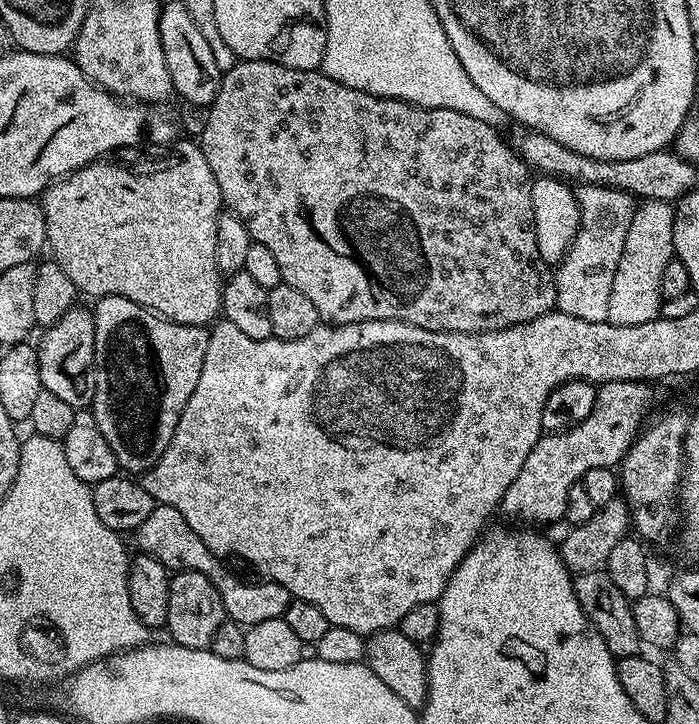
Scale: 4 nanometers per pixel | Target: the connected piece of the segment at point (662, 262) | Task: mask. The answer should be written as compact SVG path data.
M646 200L637 207L627 231L625 250L614 273L607 323L632 326L660 316L662 270L666 270L666 262L674 258L675 217L675 207L666 200Z

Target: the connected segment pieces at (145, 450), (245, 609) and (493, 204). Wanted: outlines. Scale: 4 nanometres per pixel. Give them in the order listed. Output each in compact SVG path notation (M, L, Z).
M102 296L95 304L96 389L90 411L110 442L117 465L125 473L143 474L170 446L178 418L198 386L209 329L168 320L121 296Z
M157 504L156 509L150 514L150 518L146 518L146 522L142 522L142 526L136 528L134 539L136 539L137 546L140 547L137 549L143 555L158 558L158 562L165 564L169 570L187 570L210 578L210 582L216 587L222 598L222 606L227 619L235 620L241 626L281 619L284 611L288 609L290 602L294 599L286 590L286 586L273 580L265 579L260 582L264 584L251 584L248 580L239 580L224 565L227 563L221 557L213 554L206 546L206 542L202 542L202 538L198 538L198 534L194 534L194 530L190 530L186 518L182 518L182 514L178 514L178 510L174 506Z
M240 60L230 71L223 73L220 77L218 94L212 99L212 103L207 105L206 112L208 112L208 117L204 120L204 129L200 132L198 143L206 162L210 162L210 170L214 170L214 179L218 181L218 190L220 191L223 207L244 223L246 230L251 234L255 243L266 246L266 250L270 250L270 254L274 254L274 259L278 262L281 281L294 286L294 290L306 294L306 298L310 298L310 302L314 302L314 310L318 310L321 321L333 325L353 324L354 322L364 322L366 320L397 320L414 326L422 326L426 330L434 330L435 332L489 332L499 328L509 328L515 324L525 324L556 308L556 278L553 269L542 258L542 254L538 254L536 227L532 221L533 173L525 164L519 151L513 145L511 148L495 132L496 128L493 125L482 122L478 118L470 118L470 114L462 114L458 110L423 108L405 100L391 100L385 96L372 96L368 92L354 90L342 82L334 82L334 78L325 76L323 71L307 72L290 66L282 66L278 62L270 62L269 60Z

